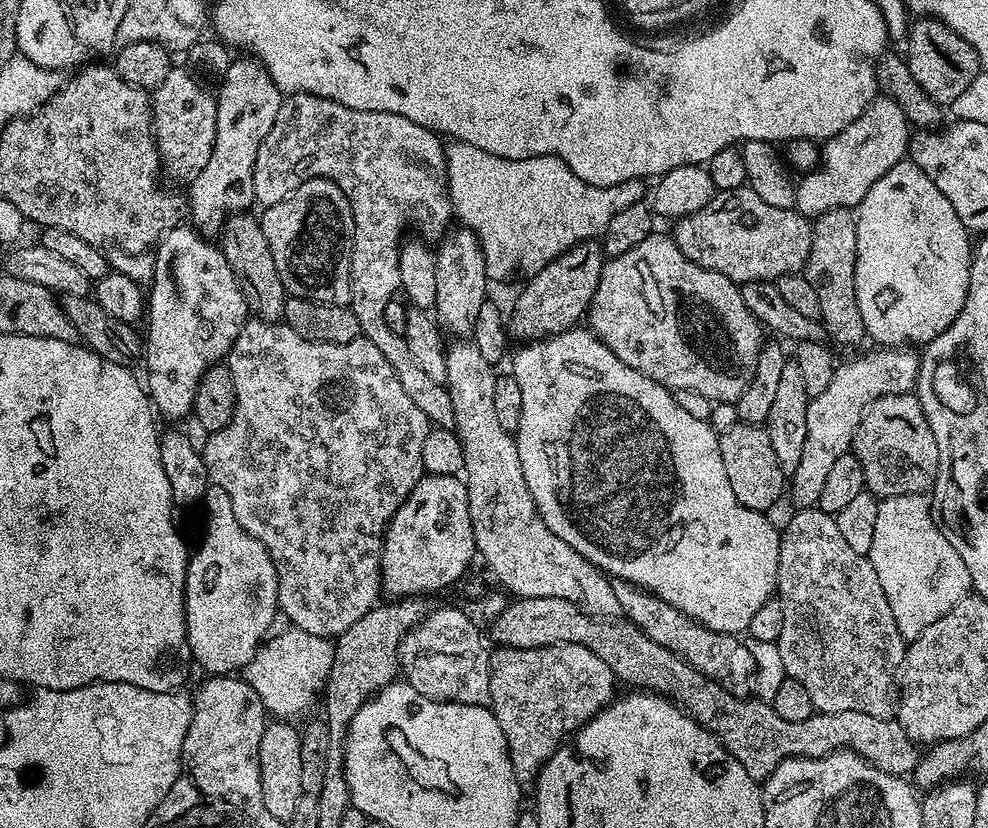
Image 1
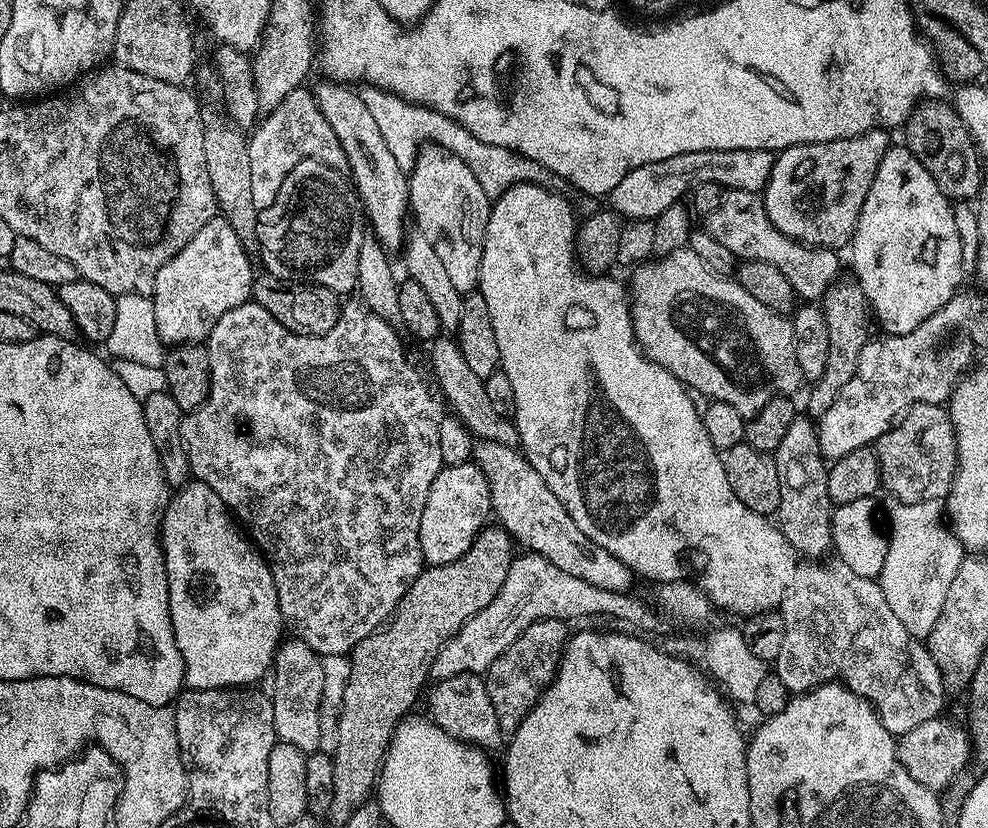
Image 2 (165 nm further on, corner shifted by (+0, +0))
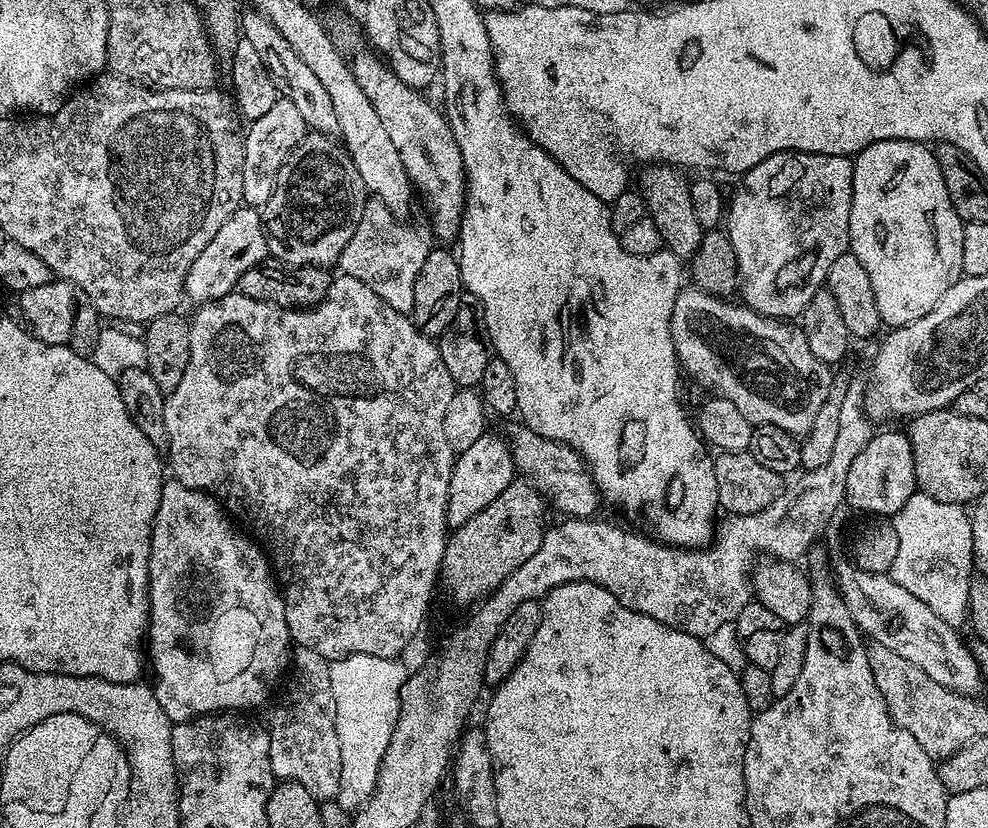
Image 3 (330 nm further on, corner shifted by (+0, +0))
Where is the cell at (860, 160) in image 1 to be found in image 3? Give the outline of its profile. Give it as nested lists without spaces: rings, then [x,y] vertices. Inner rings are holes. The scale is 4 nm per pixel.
[[[776,152],[739,177],[740,185],[726,204],[726,231],[730,246],[734,246],[740,275],[738,292],[741,297],[744,295],[742,300],[747,307],[763,316],[796,318],[806,310],[810,298],[821,291],[830,266],[850,248],[852,165],[853,161],[847,156]]]

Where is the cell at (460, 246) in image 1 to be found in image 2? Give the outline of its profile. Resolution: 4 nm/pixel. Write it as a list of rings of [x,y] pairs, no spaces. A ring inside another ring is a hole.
[[[425,144],[416,154],[416,165],[412,167],[408,178],[408,206],[414,217],[415,227],[426,234],[430,246],[434,246],[443,268],[450,278],[454,290],[459,292],[475,292],[480,282],[482,266],[482,250],[486,238],[486,226],[492,213],[493,201],[482,190],[478,178],[474,178],[474,170],[462,158],[458,158],[450,150],[437,144]]]

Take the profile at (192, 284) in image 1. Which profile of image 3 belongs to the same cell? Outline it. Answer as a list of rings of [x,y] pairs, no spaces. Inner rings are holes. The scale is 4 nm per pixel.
[[[241,206],[236,209],[226,222],[222,222],[222,230],[210,238],[206,250],[194,258],[194,266],[186,274],[184,296],[193,300],[193,305],[211,304],[213,300],[222,298],[236,288],[238,278],[246,270],[256,264],[265,263],[268,256],[268,239],[264,233],[264,221],[257,209]]]

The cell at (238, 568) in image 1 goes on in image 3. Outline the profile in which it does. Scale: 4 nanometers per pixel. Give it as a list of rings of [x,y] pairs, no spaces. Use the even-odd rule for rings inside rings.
[[[175,478],[165,479],[156,517],[152,523],[150,566],[148,567],[148,615],[150,619],[146,633],[146,656],[150,661],[150,672],[152,668],[153,674],[156,675],[154,691],[158,698],[158,706],[162,706],[162,710],[168,716],[168,719],[173,722],[190,720],[194,716],[207,716],[213,712],[230,712],[233,710],[248,710],[244,708],[256,708],[259,704],[267,702],[268,695],[272,692],[272,687],[276,683],[278,683],[277,685],[281,683],[282,677],[289,667],[290,647],[288,648],[288,644],[290,645],[290,637],[286,626],[284,597],[281,589],[278,587],[278,581],[273,569],[270,567],[268,557],[264,555],[259,544],[249,539],[229,519],[225,509],[213,497],[206,492],[194,490],[190,486],[182,486],[182,482],[178,482]]]

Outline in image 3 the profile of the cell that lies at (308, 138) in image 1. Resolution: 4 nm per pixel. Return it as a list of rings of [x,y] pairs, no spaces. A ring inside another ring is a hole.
[[[278,98],[274,106],[270,106],[267,114],[262,114],[262,118],[251,121],[247,125],[248,133],[243,133],[244,141],[244,161],[242,162],[242,194],[241,201],[247,207],[257,210],[263,209],[266,202],[270,202],[272,187],[276,184],[276,176],[280,173],[280,168],[292,155],[294,146],[306,134],[306,125],[302,114],[298,114],[294,102]]]

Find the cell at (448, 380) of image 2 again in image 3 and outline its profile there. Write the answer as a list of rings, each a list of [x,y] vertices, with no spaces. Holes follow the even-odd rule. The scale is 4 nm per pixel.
[[[515,422],[506,431],[506,443],[512,452],[512,461],[517,473],[539,490],[549,505],[552,504],[568,518],[592,518],[602,508],[602,497],[592,481],[588,465],[570,446],[557,440],[542,438],[534,430],[525,428],[523,423]]]

